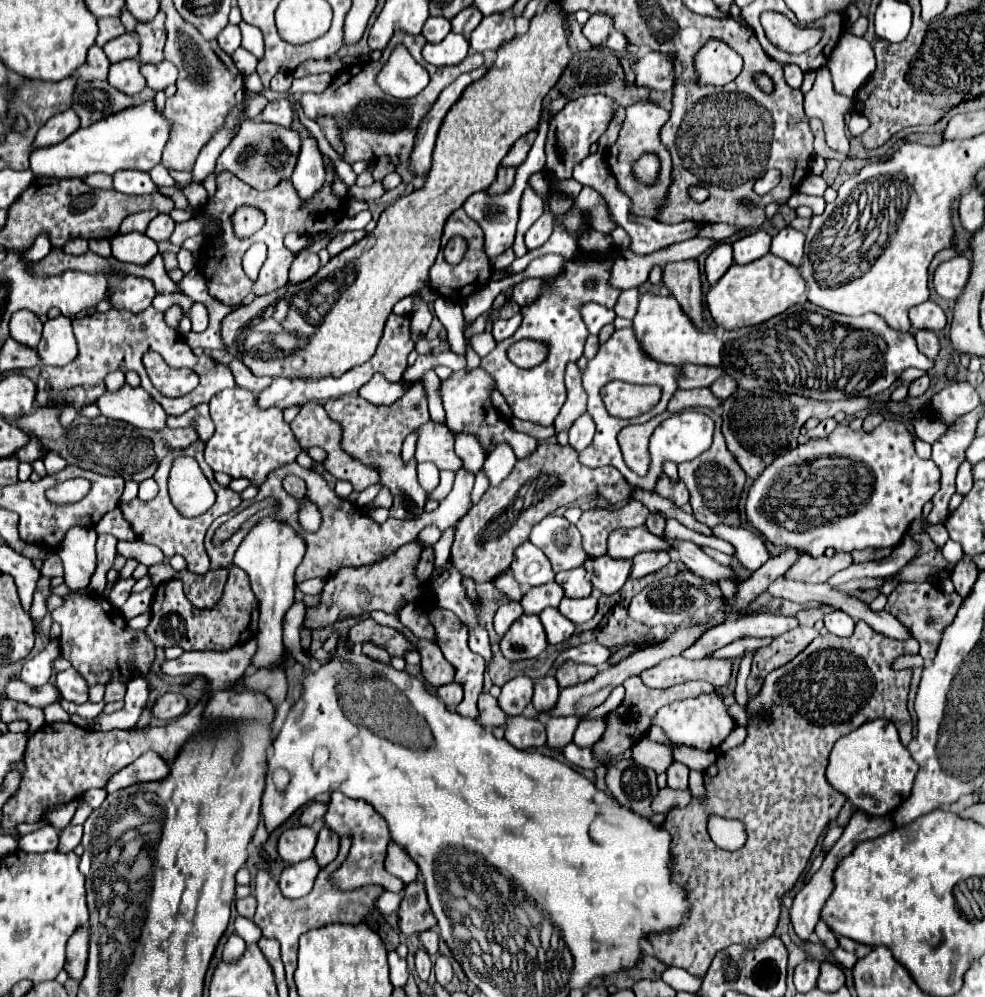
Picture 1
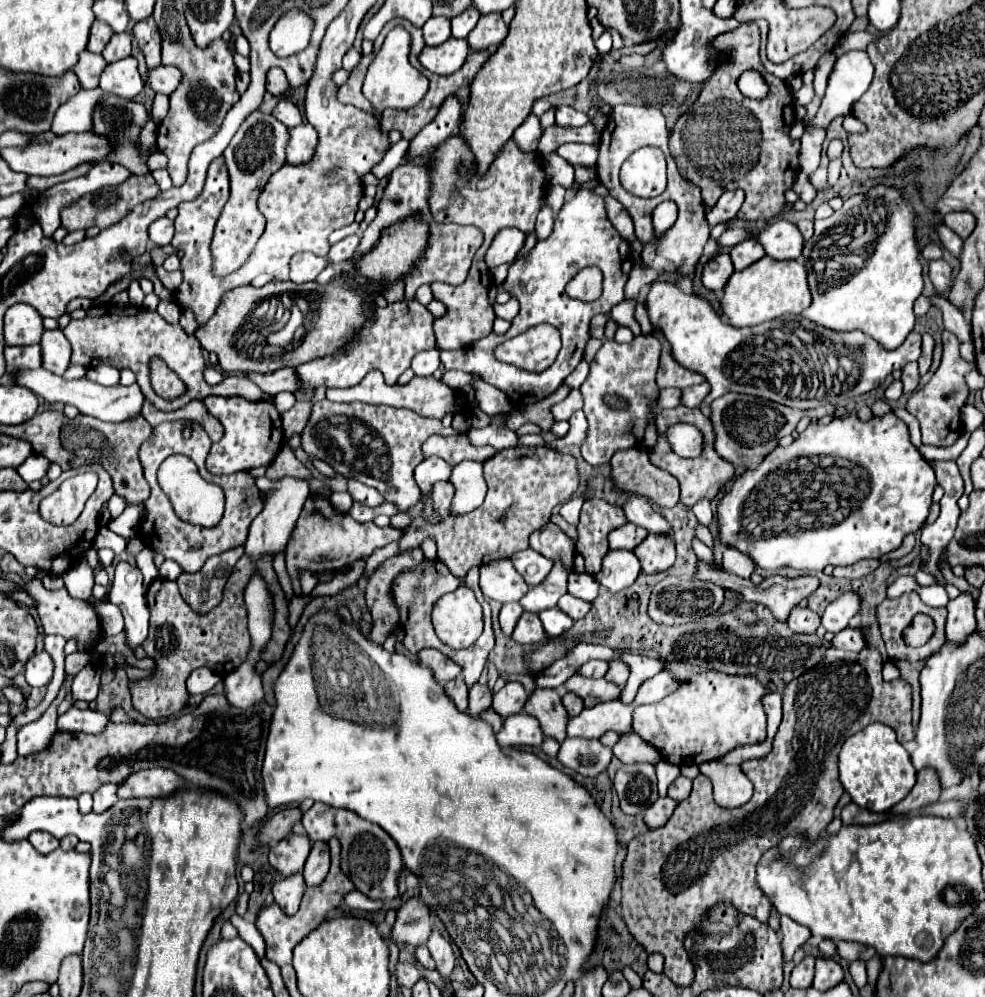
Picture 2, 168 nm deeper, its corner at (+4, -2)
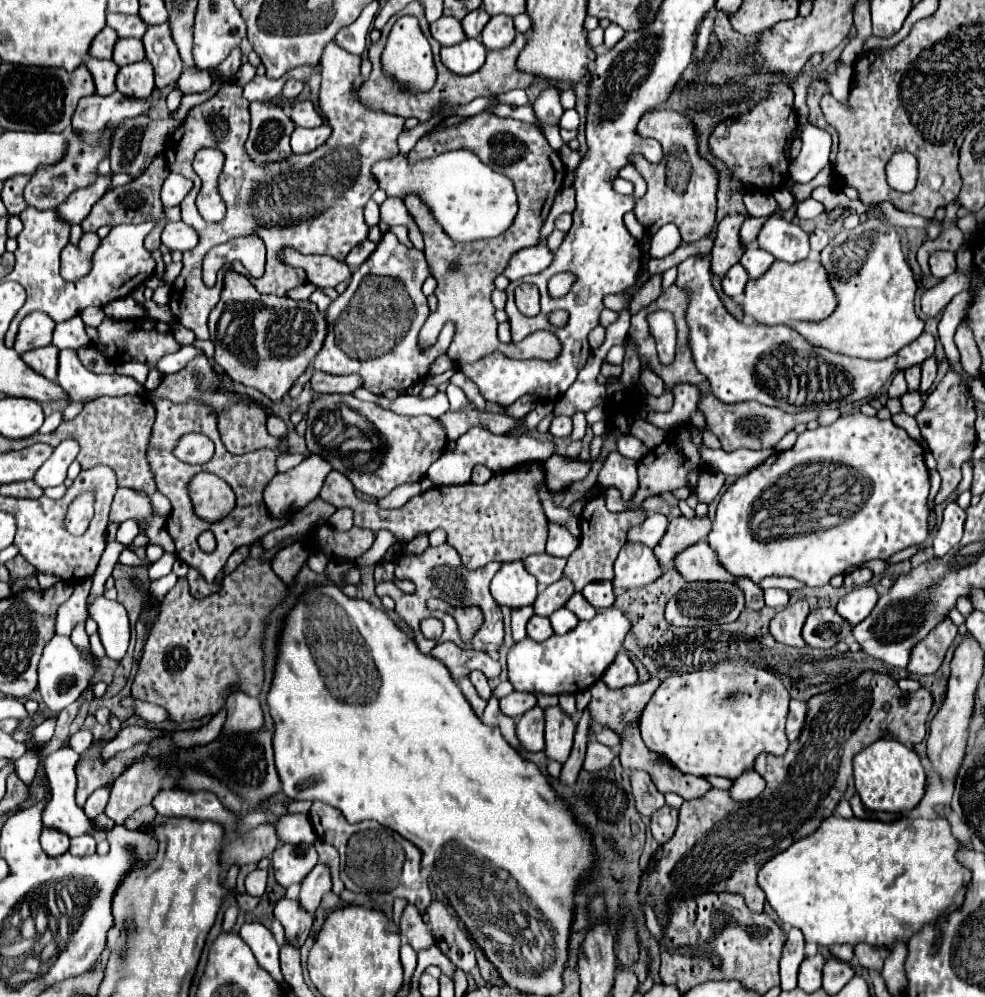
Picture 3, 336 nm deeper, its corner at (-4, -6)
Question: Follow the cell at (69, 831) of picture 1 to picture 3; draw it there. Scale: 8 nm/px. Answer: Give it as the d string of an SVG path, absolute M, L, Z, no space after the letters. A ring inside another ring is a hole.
M92 834L76 836L70 842L70 854L74 854L74 856L90 856L94 852L96 852L96 838Z

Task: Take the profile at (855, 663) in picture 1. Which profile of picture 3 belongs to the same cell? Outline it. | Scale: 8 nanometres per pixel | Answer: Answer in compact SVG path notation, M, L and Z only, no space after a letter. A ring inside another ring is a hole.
M872 672L862 674L854 684L810 698L806 726L788 752L784 756L760 754L756 758L754 770L766 780L766 788L758 798L738 802L726 790L712 788L702 798L684 800L674 838L654 854L658 860L654 872L642 876L642 904L650 892L660 924L668 922L668 898L672 894L734 892L744 896L748 908L762 912L766 896L756 882L762 864L798 838L812 834L834 812L852 776L854 756L876 742L884 730L890 730L900 742L922 742L932 704L928 688L904 694L894 680L890 682L888 674ZM794 818L796 824L792 824Z

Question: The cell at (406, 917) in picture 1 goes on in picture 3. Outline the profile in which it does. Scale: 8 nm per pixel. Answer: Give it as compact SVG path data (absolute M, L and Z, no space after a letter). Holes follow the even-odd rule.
M408 904L404 908L404 912L402 912L400 936L404 940L408 940L416 952L420 952L420 950L434 944L434 938L432 938L426 922L422 920L422 916L420 916L420 912L418 912L418 908L414 904Z

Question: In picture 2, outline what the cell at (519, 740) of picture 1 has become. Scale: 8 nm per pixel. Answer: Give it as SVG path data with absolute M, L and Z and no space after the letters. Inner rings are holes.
M520 712L504 720L504 726L496 734L496 740L500 746L540 746L544 734L536 718Z

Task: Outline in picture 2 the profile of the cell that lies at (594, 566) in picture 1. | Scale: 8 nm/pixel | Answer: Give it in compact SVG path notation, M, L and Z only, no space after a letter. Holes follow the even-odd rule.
M610 550L604 556L600 574L594 574L596 582L610 592L620 592L634 584L640 574L638 558L628 550Z

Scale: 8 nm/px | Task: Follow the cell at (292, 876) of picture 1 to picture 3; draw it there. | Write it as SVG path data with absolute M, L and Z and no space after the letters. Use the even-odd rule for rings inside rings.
M282 898L278 904L276 904L276 910L274 910L274 916L278 918L278 922L284 926L284 932L286 932L286 940L292 944L292 946L298 946L302 948L302 944L306 942L308 934L310 934L310 928L312 928L312 916L308 912L304 912L296 900L288 900L288 898Z

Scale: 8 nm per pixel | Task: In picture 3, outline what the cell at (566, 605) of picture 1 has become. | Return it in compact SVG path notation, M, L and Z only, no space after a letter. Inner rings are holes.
M576 592L576 594L566 602L566 608L572 610L580 620L592 620L594 614L596 614L596 610L586 602L586 598L584 598L580 592Z

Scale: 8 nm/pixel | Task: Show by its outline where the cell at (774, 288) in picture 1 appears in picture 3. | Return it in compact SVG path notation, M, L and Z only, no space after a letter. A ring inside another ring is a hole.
M806 258L798 264L786 264L782 260L776 260L764 276L760 276L758 280L748 280L742 308L744 314L754 316L758 324L766 326L792 324L798 320L820 322L836 310L836 294L828 280L828 272L820 260Z

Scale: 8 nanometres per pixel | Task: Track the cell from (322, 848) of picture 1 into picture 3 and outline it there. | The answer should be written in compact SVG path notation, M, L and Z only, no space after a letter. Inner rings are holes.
M316 864L310 874L304 878L302 882L302 890L300 890L300 906L308 912L314 914L316 908L320 906L322 896L332 888L332 880L330 880L330 870L324 864Z

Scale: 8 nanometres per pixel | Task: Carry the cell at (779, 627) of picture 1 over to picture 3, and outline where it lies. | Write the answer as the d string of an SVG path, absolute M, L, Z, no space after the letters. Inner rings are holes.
M834 608L812 610L806 618L802 636L812 648L834 648L840 640L844 618Z

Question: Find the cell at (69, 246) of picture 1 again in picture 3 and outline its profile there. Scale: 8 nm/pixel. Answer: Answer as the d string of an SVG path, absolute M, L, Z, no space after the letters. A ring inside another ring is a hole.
M84 232L78 244L68 244L62 250L62 278L78 280L84 278L92 268L92 254L96 252L100 238L96 232Z

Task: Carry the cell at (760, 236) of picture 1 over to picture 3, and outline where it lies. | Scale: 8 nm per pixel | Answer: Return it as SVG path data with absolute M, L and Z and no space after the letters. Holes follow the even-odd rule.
M750 246L740 258L740 264L746 268L750 278L760 278L772 266L772 262L774 262L774 256L758 246Z

